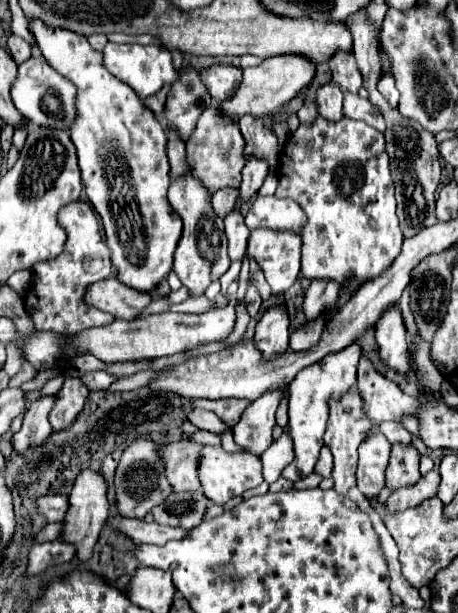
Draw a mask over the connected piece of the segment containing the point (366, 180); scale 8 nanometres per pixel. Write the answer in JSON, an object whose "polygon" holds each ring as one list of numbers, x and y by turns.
{"polygon":[[321,116,311,124,301,124,293,132,279,156,277,166,279,186,277,198,295,200,307,214,307,224,301,232,303,260,301,274,307,280,323,280,339,284,341,292,353,296,365,282,385,272,401,252,403,236,395,214,395,188,389,174,389,156,385,152,385,140,381,132,357,120,329,122]]}

